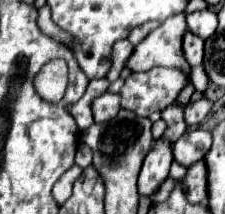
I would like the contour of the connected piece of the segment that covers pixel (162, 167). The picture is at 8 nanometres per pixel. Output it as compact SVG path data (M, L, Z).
M154 140L138 176L138 192L142 196L150 196L168 178L172 160L172 144L168 140Z

